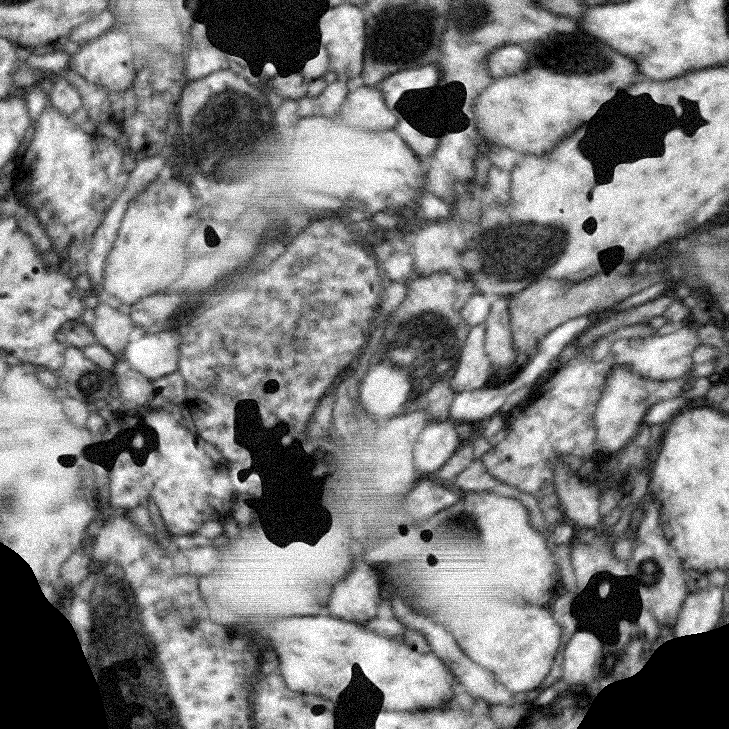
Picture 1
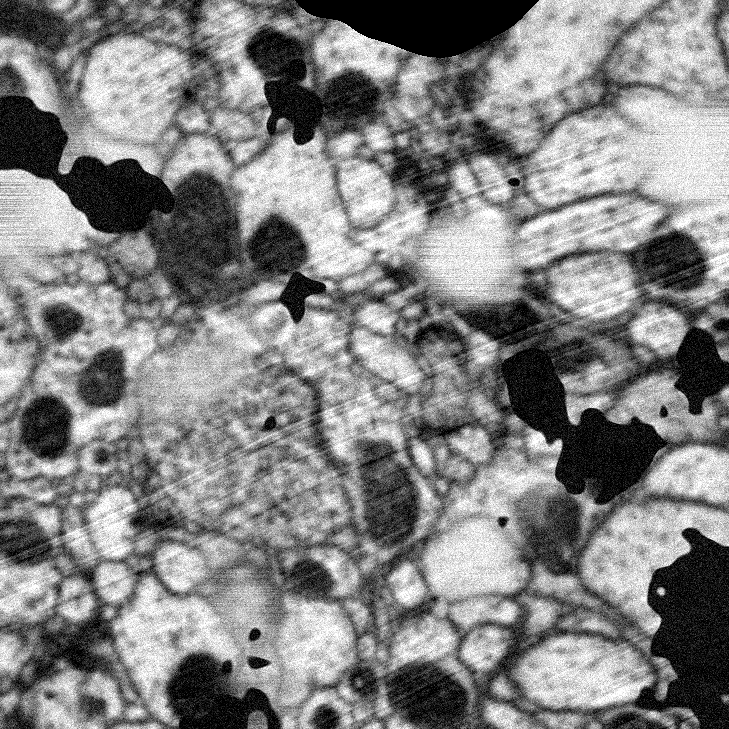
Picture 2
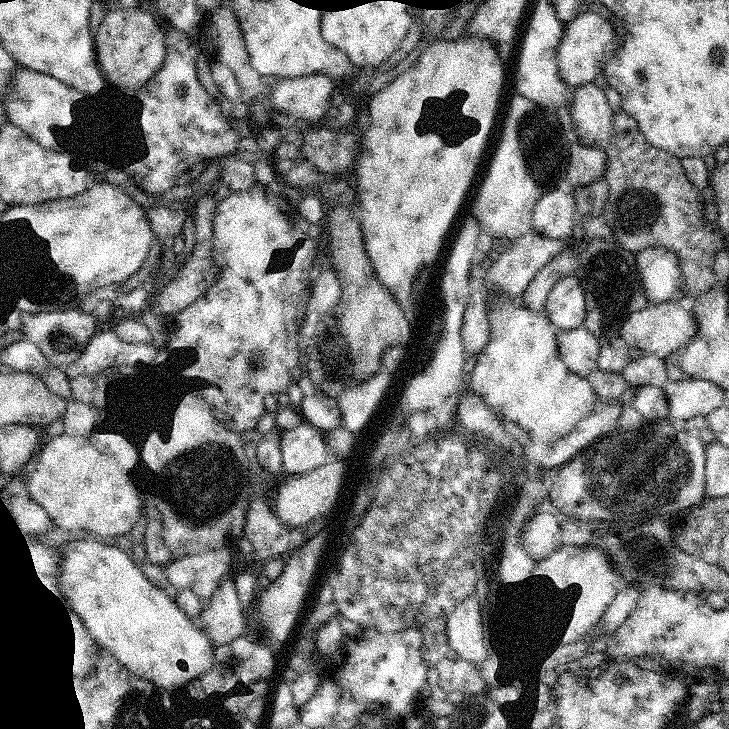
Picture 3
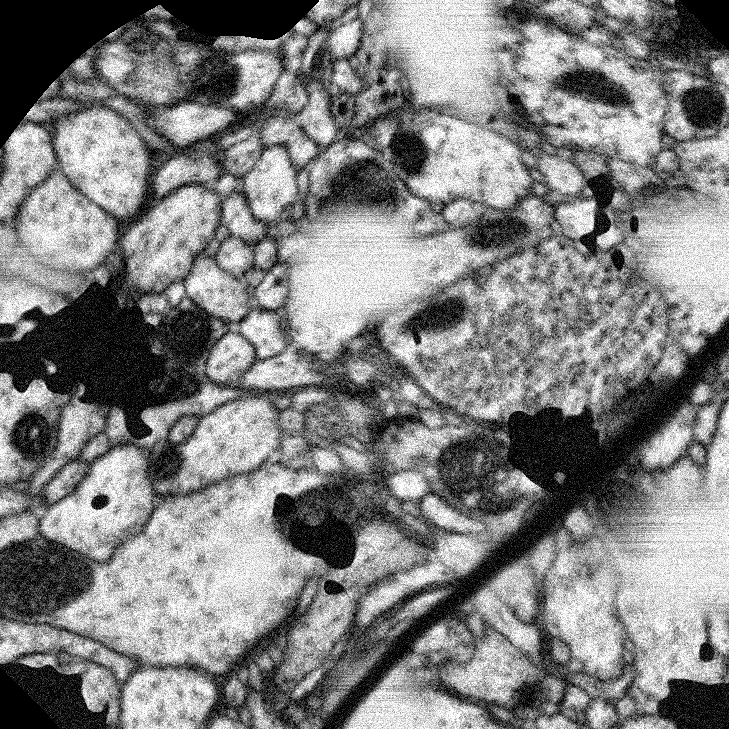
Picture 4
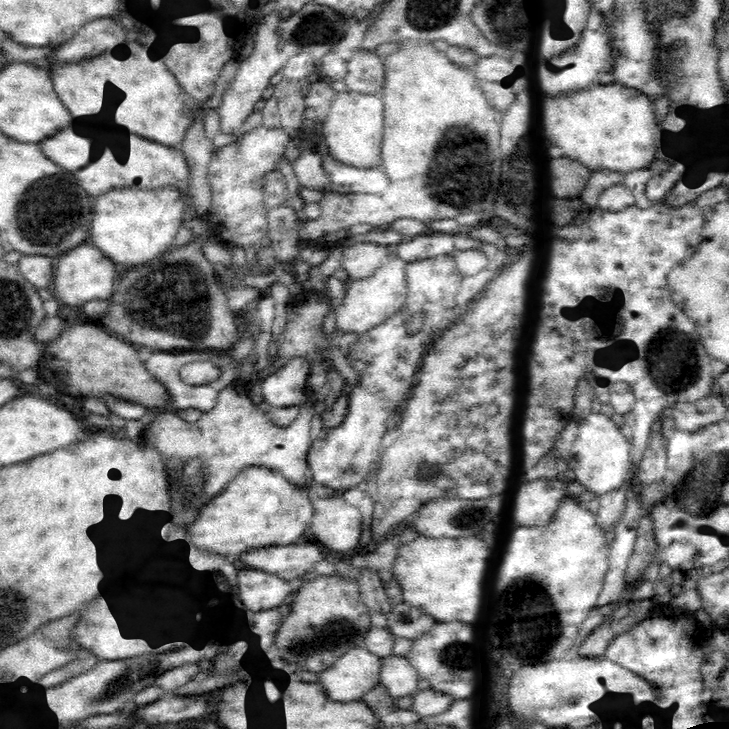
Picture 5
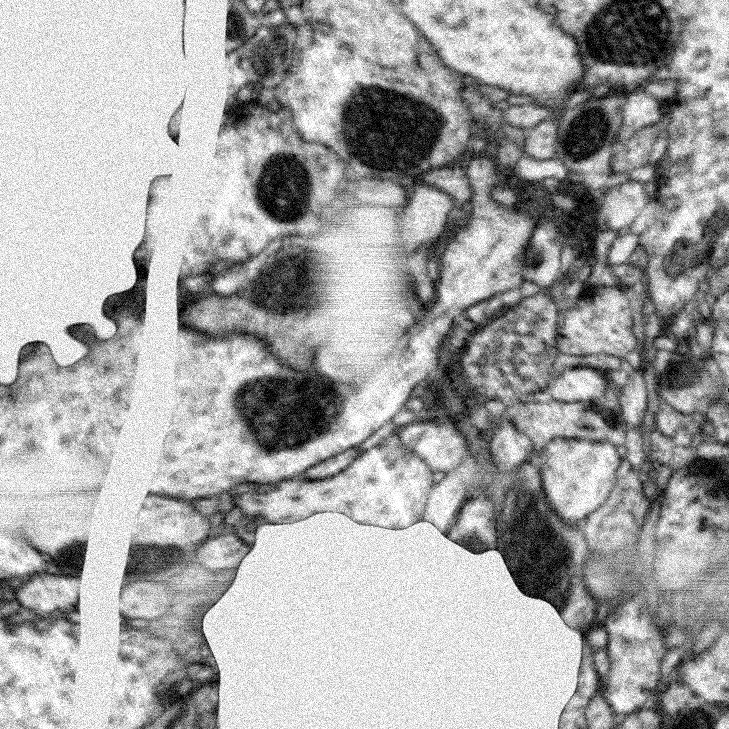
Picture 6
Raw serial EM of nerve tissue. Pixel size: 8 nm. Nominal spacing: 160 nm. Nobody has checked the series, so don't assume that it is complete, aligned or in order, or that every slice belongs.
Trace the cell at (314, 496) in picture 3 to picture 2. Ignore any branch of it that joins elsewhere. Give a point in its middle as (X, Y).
(378, 353)

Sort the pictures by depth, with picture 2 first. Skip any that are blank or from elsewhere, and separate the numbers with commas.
2, 5, 4, 1, 3, 6

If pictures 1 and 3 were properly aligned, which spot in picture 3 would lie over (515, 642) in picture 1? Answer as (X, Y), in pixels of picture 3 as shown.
(92, 489)

